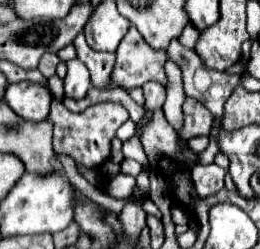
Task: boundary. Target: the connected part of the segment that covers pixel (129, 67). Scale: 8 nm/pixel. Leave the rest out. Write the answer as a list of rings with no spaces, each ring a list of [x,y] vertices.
[[[135,26],[129,28],[125,38],[117,48],[115,72],[111,76],[111,88],[137,88],[149,80],[157,80],[167,84],[167,76],[163,72],[163,64],[167,62],[165,50],[151,48]]]

